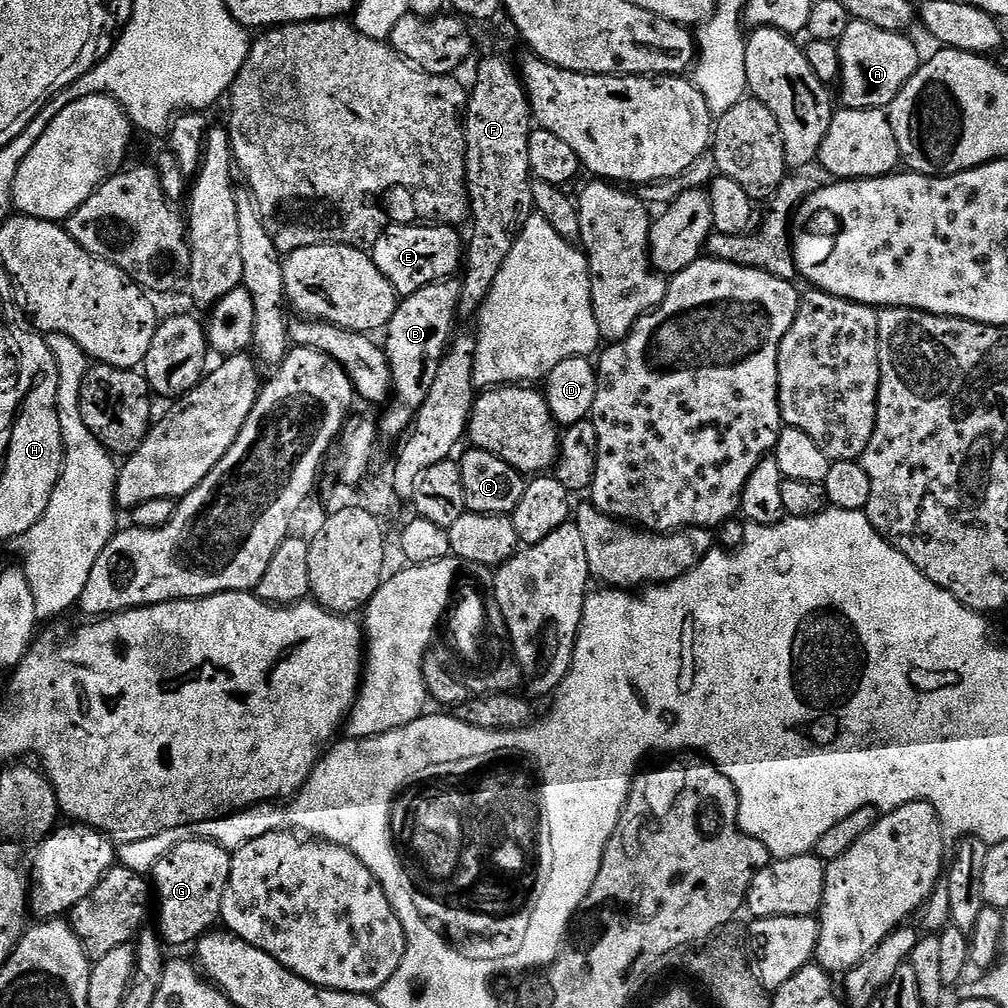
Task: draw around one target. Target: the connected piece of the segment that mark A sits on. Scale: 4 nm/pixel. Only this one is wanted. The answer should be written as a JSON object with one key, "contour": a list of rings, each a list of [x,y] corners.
{"contour":[[[849,19],[846,34],[842,34],[836,44],[840,59],[839,103],[846,108],[891,108],[902,86],[910,82],[922,63],[922,55],[910,37],[903,32],[878,30],[878,26],[870,26],[870,22]]]}

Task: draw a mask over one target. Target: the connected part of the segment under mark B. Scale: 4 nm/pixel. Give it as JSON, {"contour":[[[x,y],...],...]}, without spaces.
{"contour":[[[456,278],[437,280],[434,284],[422,286],[422,290],[403,297],[397,303],[394,318],[390,318],[386,329],[388,337],[382,340],[382,347],[384,353],[388,355],[388,365],[392,375],[392,394],[386,407],[381,411],[385,412],[378,416],[378,432],[381,437],[400,435],[403,437],[415,424],[418,410],[422,410],[422,402],[426,402],[426,398],[430,395],[430,386],[434,386],[434,378],[438,375],[438,366],[453,339],[452,322],[458,318],[459,304],[460,282]]]}

